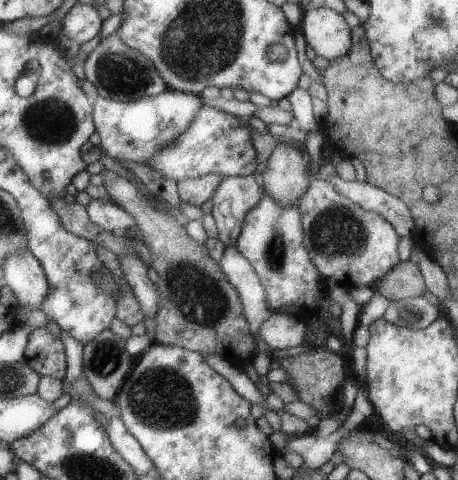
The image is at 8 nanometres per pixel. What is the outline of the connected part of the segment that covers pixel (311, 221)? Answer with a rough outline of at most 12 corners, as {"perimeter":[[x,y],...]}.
{"perimeter":[[311,180],[297,208],[321,277],[373,289],[401,261],[377,213]]}

